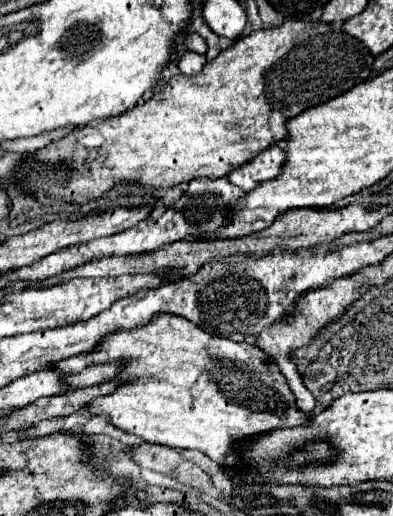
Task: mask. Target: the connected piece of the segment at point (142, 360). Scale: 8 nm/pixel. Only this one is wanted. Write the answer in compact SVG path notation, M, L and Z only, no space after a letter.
M157 314L157 318L153 318L153 322L149 322L147 326L107 334L89 354L77 354L47 368L59 372L61 378L67 378L71 374L83 372L93 364L111 362L117 362L121 366L115 378L111 378L113 382L117 382L115 392L99 396L83 408L97 416L105 414L115 428L127 434L135 434L143 442L163 444L171 448L197 448L223 466L239 466L239 458L231 452L235 440L249 438L273 428L303 426L309 420L309 416L295 406L295 398L285 382L285 376L265 352L247 342L213 338L211 334L197 330L193 322L177 318L175 314Z

